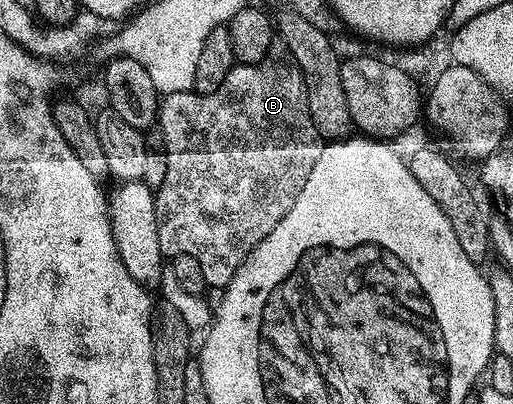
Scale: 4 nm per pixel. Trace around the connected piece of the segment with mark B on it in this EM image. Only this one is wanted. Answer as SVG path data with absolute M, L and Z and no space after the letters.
M268 55L265 60L256 65L241 65L236 63L225 75L225 83L217 87L217 91L212 93L196 93L188 91L185 93L168 93L159 102L159 116L157 118L157 129L163 132L163 149L167 152L167 170L163 173L163 182L157 186L155 196L157 227L160 233L160 251L164 258L170 259L177 255L193 255L197 263L201 263L201 272L205 275L205 283L212 290L222 290L233 279L233 275L243 266L248 255L253 252L259 244L289 215L293 203L297 203L297 195L301 195L301 187L305 187L305 182L309 179L309 174L313 172L313 166L317 164L317 159L321 159L325 141L320 137L313 119L309 115L309 103L307 102L307 92L303 82L303 73L295 66L294 61Z

